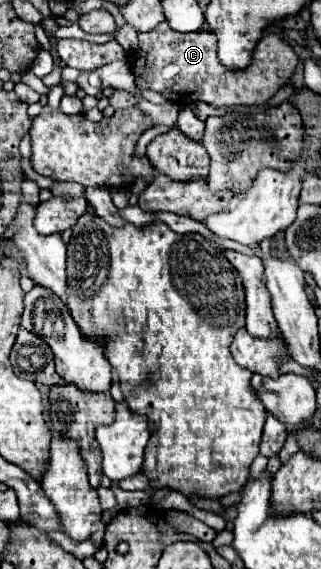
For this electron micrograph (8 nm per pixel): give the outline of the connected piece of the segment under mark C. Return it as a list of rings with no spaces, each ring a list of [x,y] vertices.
[[[162,22],[148,34],[138,34],[140,48],[132,60],[132,70],[138,88],[160,92],[166,100],[178,106],[190,106],[192,102],[206,102],[214,108],[222,106],[262,106],[266,104],[294,74],[298,56],[276,34],[266,34],[256,50],[252,64],[246,70],[232,72],[220,66],[216,58],[216,36],[212,32],[180,34]]]

